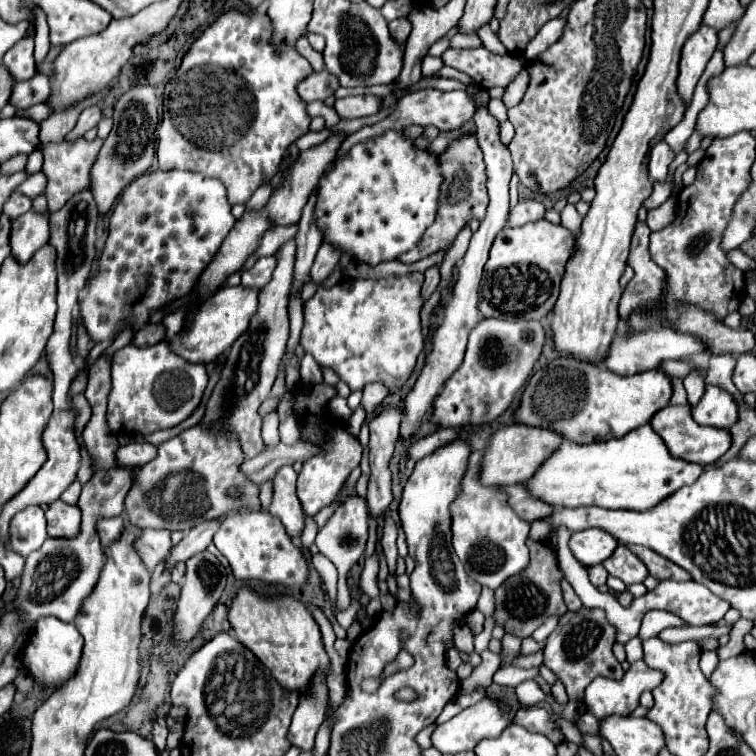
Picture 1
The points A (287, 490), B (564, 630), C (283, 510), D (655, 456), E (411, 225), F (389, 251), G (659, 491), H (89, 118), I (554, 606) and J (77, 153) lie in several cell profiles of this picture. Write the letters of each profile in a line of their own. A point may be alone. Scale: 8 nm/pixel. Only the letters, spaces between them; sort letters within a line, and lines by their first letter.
A C
B
D G
E F
H
I
J

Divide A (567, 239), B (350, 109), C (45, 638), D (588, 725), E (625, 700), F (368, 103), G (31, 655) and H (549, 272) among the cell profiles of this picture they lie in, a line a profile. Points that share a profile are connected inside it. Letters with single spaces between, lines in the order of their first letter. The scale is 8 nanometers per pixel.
A H
B F
C G
D
E

